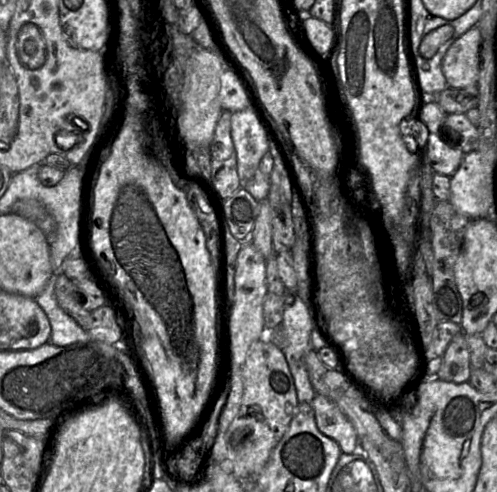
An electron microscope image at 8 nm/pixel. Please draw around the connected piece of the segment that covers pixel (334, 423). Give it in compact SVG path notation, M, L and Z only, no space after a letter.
M317 394L310 403L319 431L336 441L344 454L365 454L359 449L357 433L340 408L327 397Z

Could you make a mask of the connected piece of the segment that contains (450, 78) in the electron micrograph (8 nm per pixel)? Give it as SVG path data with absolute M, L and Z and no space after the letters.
M477 26L458 37L442 60L442 71L449 87L478 87L481 32Z

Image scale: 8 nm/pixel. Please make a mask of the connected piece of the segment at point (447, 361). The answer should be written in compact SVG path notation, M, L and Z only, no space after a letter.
M462 330L452 338L446 348L436 378L460 384L469 381L470 373L470 353L465 340L465 333Z

